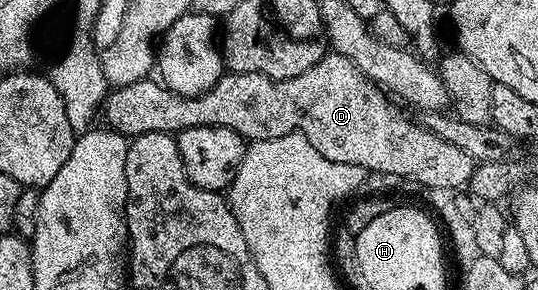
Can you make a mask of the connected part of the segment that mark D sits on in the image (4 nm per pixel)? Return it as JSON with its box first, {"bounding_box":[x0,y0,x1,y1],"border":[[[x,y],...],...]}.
{"bounding_box":[104,52,476,192],"border":[[[327,52],[319,62],[312,64],[312,68],[308,68],[308,72],[300,72],[300,76],[292,76],[288,80],[280,80],[279,82],[274,82],[271,78],[263,74],[231,74],[226,72],[223,73],[221,80],[219,80],[216,85],[212,88],[208,88],[208,92],[204,92],[200,96],[180,96],[179,94],[172,93],[167,86],[163,86],[161,81],[150,81],[151,79],[149,77],[141,78],[139,82],[133,82],[127,86],[115,86],[107,93],[104,103],[104,118],[106,114],[105,125],[109,127],[109,129],[117,130],[119,134],[127,136],[137,136],[139,134],[147,134],[148,132],[164,132],[165,134],[177,135],[178,131],[187,130],[188,128],[219,126],[220,128],[232,128],[232,132],[236,132],[242,139],[249,140],[250,142],[272,140],[280,136],[299,133],[303,134],[303,136],[310,141],[312,148],[316,148],[316,152],[320,152],[320,156],[324,156],[333,162],[359,166],[372,174],[392,172],[392,176],[404,176],[408,180],[412,180],[415,187],[418,188],[427,186],[430,190],[454,190],[453,192],[458,192],[470,186],[470,178],[473,176],[476,161],[468,152],[464,152],[463,149],[458,148],[455,144],[449,143],[448,140],[444,140],[440,136],[436,136],[421,121],[413,122],[408,115],[401,114],[401,112],[397,110],[399,107],[395,105],[379,87],[375,86],[370,79],[364,77],[360,72],[360,68],[356,68],[356,64],[352,64],[352,60],[348,60],[344,56],[333,52]]]}

